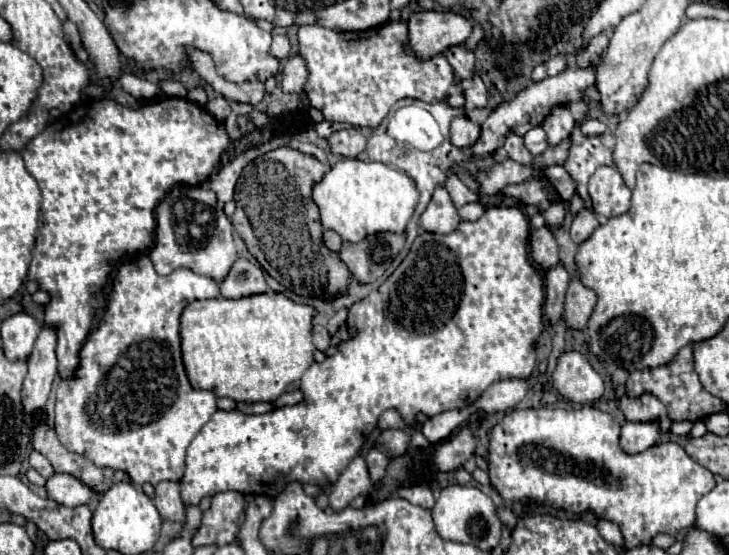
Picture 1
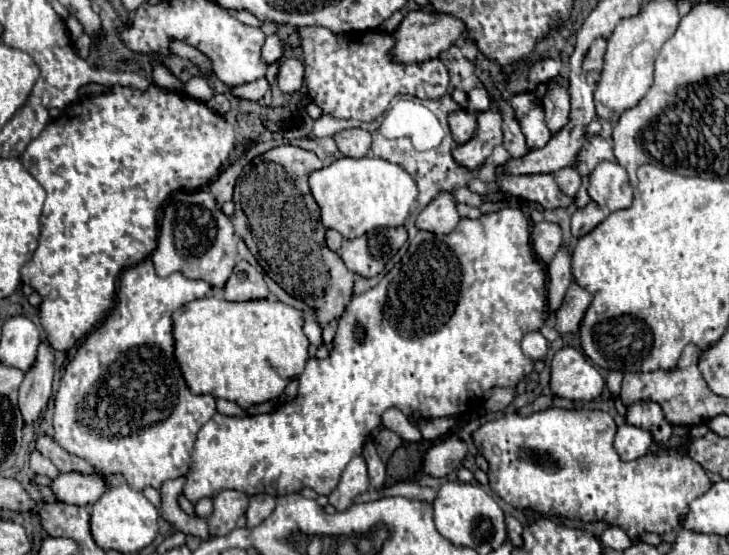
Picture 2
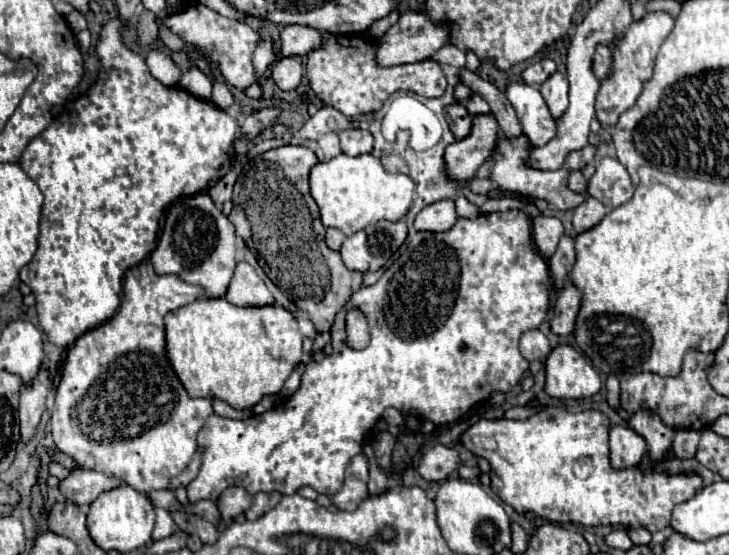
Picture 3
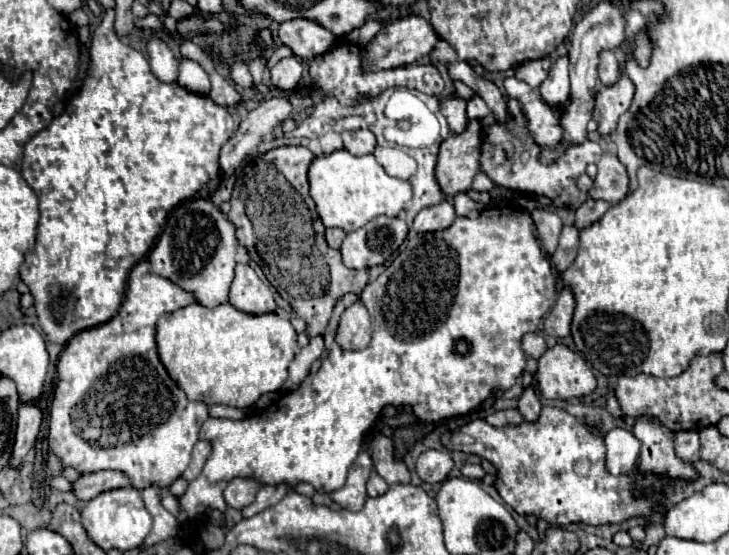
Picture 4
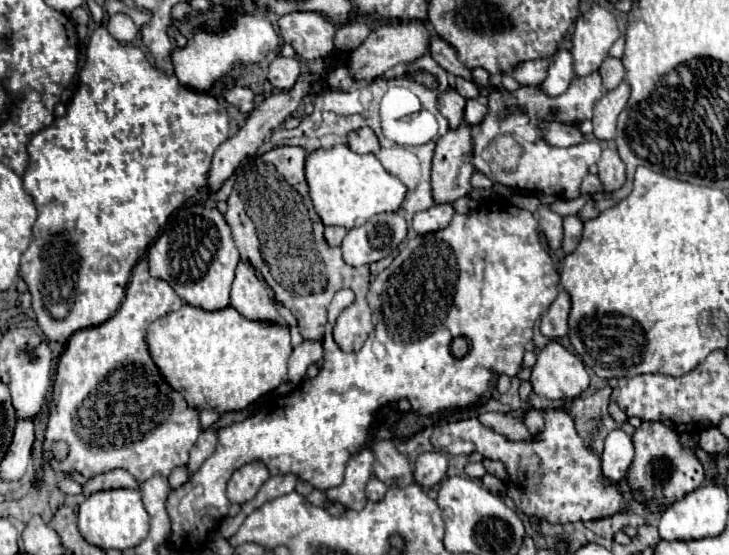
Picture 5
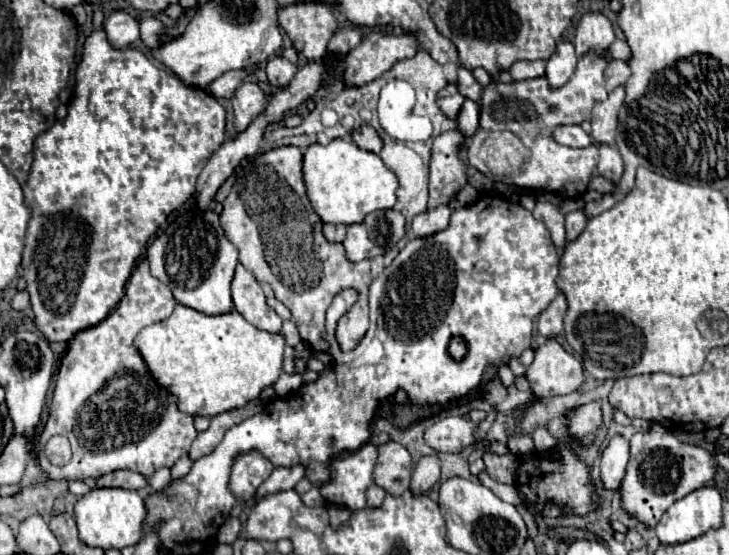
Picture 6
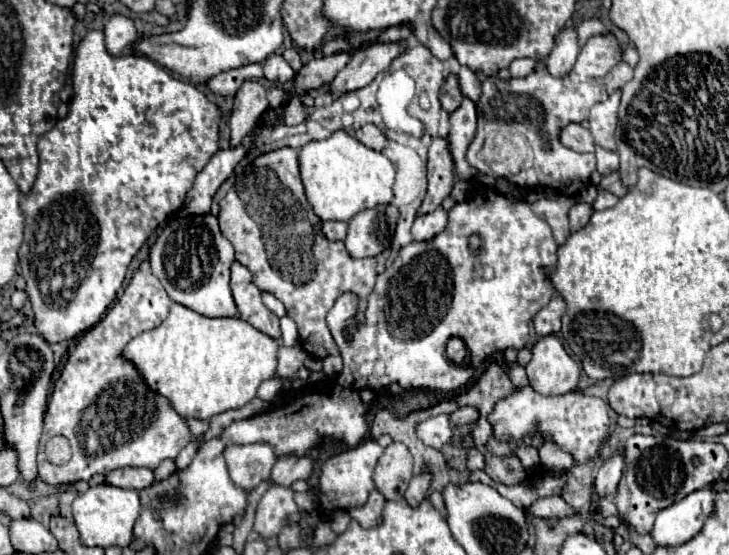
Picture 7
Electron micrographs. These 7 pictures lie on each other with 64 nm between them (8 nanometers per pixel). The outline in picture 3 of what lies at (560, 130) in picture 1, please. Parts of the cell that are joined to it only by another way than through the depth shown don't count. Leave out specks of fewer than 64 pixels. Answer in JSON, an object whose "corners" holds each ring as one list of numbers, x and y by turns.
{"corners":[[556,72,552,74,540,88,544,102,548,104,548,110,552,112,554,120,560,120,560,116,566,112,568,108,568,80,564,78,564,74]]}

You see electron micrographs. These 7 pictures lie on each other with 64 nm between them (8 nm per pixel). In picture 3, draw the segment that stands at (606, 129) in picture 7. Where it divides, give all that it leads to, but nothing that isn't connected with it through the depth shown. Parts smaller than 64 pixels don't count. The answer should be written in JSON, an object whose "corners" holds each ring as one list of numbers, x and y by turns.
{"corners":[[646,12,644,18,634,20,628,26,628,32,624,32,624,36,616,40,616,44,612,46,612,76,600,82,600,90,596,94,596,118,602,126,614,126,618,122,618,116,632,108,632,104,636,104,644,82,652,78,656,54,660,50,660,44,672,32,674,20,676,18,668,12]]}

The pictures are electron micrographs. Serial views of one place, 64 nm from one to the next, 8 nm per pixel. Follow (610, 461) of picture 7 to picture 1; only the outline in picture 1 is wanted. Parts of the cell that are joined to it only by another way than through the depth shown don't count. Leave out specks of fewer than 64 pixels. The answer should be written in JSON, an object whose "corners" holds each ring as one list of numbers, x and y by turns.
{"corners":[[624,422,620,434,620,446,628,454,644,452,660,440,660,422]]}

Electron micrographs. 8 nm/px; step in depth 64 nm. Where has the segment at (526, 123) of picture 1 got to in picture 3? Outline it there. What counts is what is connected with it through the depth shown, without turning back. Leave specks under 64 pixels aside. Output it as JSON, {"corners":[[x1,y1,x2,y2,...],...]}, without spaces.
{"corners":[[492,114,474,116,472,132,446,148,446,172,456,180,472,180,476,170,490,158,500,140,500,126]]}

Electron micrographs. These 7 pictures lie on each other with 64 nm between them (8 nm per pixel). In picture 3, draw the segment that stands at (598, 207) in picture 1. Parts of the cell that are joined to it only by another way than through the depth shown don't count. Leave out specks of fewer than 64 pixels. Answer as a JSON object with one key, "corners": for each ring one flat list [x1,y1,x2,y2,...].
{"corners":[[602,158,596,162,596,172,588,182,588,194,612,210,632,198,634,186,626,168,616,158]]}

